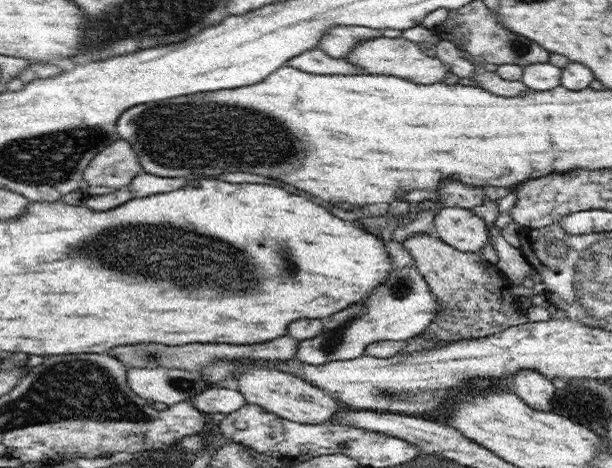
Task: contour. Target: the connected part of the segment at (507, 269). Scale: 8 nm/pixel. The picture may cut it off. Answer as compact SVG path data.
M496 225L491 226L490 238L489 247L495 249L496 268L499 274L507 277L514 286L521 283L527 284L533 271L522 250L508 244Z

